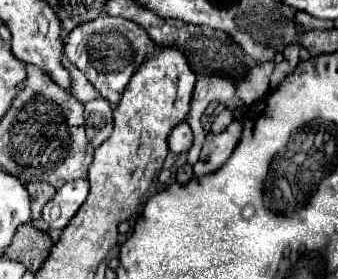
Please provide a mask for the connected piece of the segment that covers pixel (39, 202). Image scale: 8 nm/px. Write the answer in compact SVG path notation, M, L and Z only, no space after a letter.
M33 182L27 186L29 198L31 198L31 220L41 220L41 210L47 200L53 198L55 188L47 186L47 182Z

